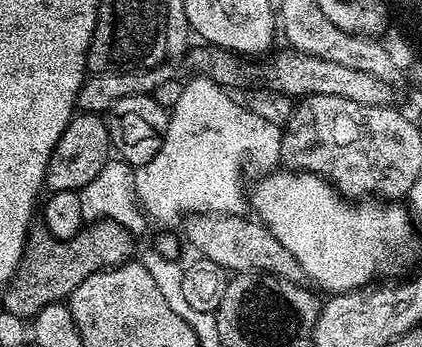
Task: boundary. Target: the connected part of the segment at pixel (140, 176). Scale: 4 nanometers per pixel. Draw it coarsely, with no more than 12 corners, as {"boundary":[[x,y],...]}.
{"boundary":[[203,76],[134,171],[162,228],[248,206],[242,169],[280,159],[283,127]]}

